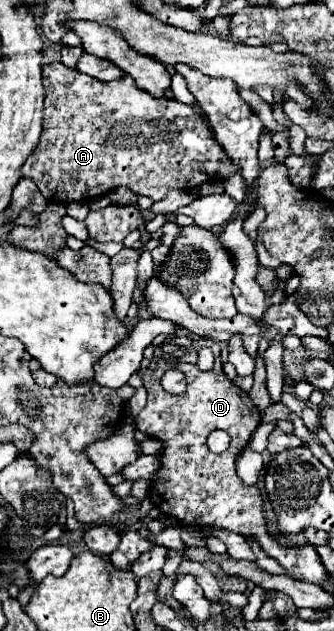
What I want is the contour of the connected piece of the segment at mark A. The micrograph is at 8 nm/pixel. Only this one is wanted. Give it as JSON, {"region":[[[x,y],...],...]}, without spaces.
{"region":[[[52,62],[52,64],[46,64],[44,66],[44,90],[46,90],[46,100],[44,100],[44,132],[42,132],[42,138],[40,138],[40,144],[36,146],[36,150],[28,156],[28,160],[24,162],[22,166],[22,176],[24,178],[30,178],[40,194],[46,198],[46,200],[52,200],[52,202],[60,202],[60,204],[70,204],[74,200],[84,200],[84,202],[90,202],[90,200],[96,200],[104,194],[108,194],[110,190],[118,188],[118,186],[128,186],[134,194],[138,196],[148,196],[152,198],[154,202],[162,200],[170,190],[174,188],[180,188],[180,190],[194,190],[196,186],[204,184],[204,182],[210,182],[210,180],[224,180],[226,176],[230,174],[236,174],[236,166],[230,162],[230,158],[224,154],[224,148],[212,138],[212,132],[208,130],[208,126],[204,124],[204,120],[200,118],[198,110],[188,106],[188,104],[182,104],[182,102],[176,102],[176,100],[166,100],[166,98],[156,98],[140,88],[136,88],[136,84],[132,82],[132,78],[128,78],[128,74],[124,74],[120,80],[114,80],[114,82],[100,82],[92,76],[84,76],[80,74],[78,70],[72,70],[68,66],[64,66],[62,62]]]}

